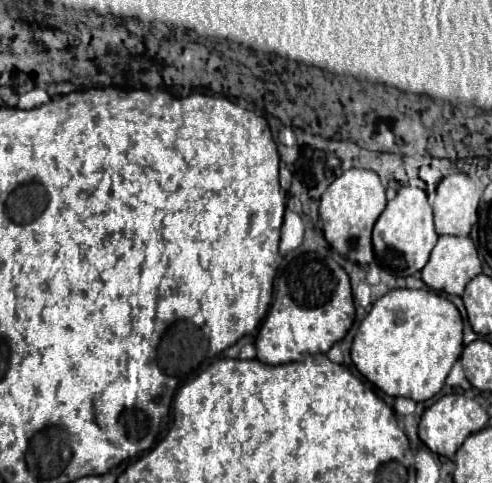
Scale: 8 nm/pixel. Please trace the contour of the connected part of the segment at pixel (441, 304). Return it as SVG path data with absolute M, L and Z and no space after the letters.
M395 288L373 300L371 310L361 320L359 332L353 338L351 358L357 370L385 394L405 396L415 402L423 402L435 396L445 386L445 378L455 360L461 356L461 350L463 350L463 320L451 300L429 288L421 290Z

